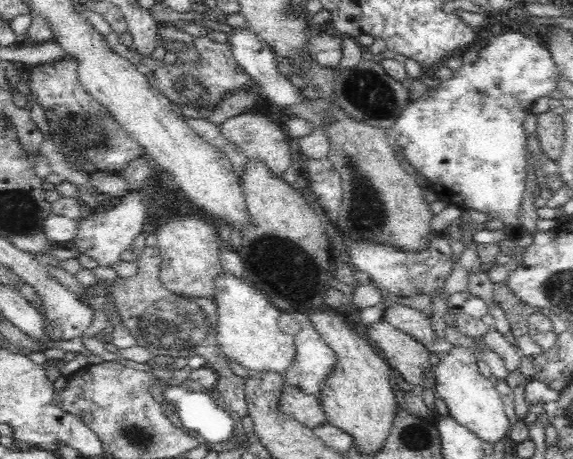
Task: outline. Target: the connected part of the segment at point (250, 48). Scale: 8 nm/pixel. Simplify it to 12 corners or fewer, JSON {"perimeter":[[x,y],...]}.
{"perimeter":[[248,28],[228,38],[241,67],[275,107],[307,101]]}

